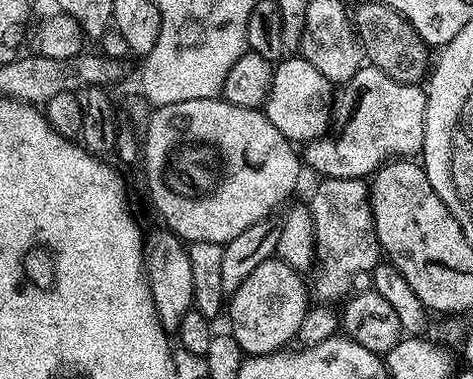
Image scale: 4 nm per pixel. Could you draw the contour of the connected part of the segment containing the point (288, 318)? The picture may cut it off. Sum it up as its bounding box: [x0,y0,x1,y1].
[226,255,310,357]

